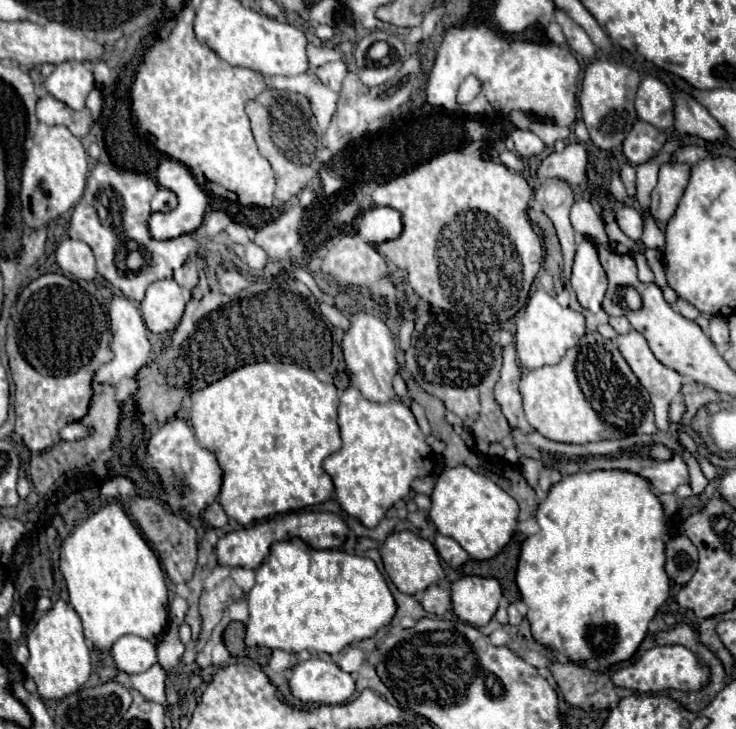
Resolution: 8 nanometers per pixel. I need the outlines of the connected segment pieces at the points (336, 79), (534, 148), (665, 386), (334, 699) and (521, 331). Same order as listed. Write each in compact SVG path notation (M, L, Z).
M330 61L316 69L318 79L332 91L340 91L340 85L342 85L342 79L346 73L348 73L348 69L346 69L344 61Z
M514 131L512 133L512 139L514 139L514 145L516 145L516 153L520 157L532 157L532 155L540 155L546 145L542 143L542 139L538 139L534 133L530 131Z
M632 329L630 333L624 333L624 335L616 335L614 343L618 345L622 357L626 359L626 363L630 365L630 369L634 371L634 375L638 377L638 381L642 383L642 387L650 393L650 399L652 399L652 405L654 405L654 411L656 411L656 427L666 433L668 431L668 405L676 399L676 395L680 393L680 385L682 385L682 375L678 375L674 369L662 365L654 353L650 351L646 339L642 333L638 333L636 329Z
M308 659L298 663L290 675L292 693L306 703L344 703L354 691L354 677L342 671L334 661Z
M534 289L524 311L520 311L516 317L516 351L522 367L538 369L544 365L556 365L566 355L566 351L574 347L580 337L584 337L584 333L586 325L582 313L572 311L570 307L562 307L544 289Z

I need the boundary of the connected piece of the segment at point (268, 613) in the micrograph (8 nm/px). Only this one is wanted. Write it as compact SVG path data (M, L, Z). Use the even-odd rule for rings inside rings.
M290 539L290 541L282 541L282 543L274 543L272 549L270 549L270 555L264 559L264 563L256 569L256 585L250 589L250 593L246 595L246 601L248 601L248 609L250 609L250 619L246 623L246 637L244 637L244 643L248 647L268 647L268 649L280 649L280 651L286 651L286 653L300 653L300 651L308 651L308 653L328 653L328 655L336 655L340 653L344 647L348 647L350 643L354 641L364 641L368 637L374 637L382 627L390 625L390 621L394 619L396 615L396 603L394 603L394 597L382 577L382 573L378 571L376 563L372 559L364 559L364 557L358 557L358 555L350 555L346 551L340 551L340 549L324 549L324 551L316 551L312 547L308 547L302 539Z

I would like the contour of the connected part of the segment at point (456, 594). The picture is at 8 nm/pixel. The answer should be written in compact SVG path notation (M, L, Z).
M462 577L450 583L452 611L464 623L482 627L498 609L502 597L500 583L486 577Z

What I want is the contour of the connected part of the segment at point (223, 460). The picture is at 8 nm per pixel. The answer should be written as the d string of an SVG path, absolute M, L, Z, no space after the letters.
M252 363L244 365L226 377L210 383L208 387L190 395L192 409L190 421L198 443L210 449L222 471L220 503L228 517L240 525L250 525L266 515L300 511L324 503L332 497L334 485L330 475L322 469L322 461L340 449L340 431L336 423L338 395L334 385L318 381L318 377L294 363Z

